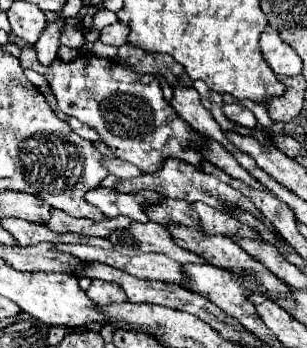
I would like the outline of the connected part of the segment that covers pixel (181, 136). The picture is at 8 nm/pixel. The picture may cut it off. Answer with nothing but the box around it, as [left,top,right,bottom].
[20,47,204,173]

